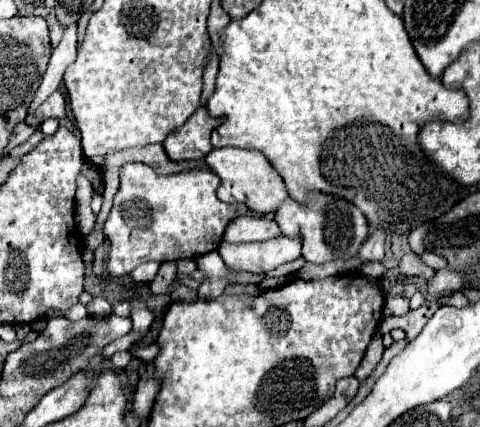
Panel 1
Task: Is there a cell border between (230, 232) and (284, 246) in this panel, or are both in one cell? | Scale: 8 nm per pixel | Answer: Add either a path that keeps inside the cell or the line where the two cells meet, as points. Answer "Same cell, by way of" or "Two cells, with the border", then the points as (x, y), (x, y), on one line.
Two cells, with the border (222, 242), (234, 244), (244, 242), (263, 242), (268, 241), (269, 239), (274, 239), (275, 237), (280, 237), (282, 234)

